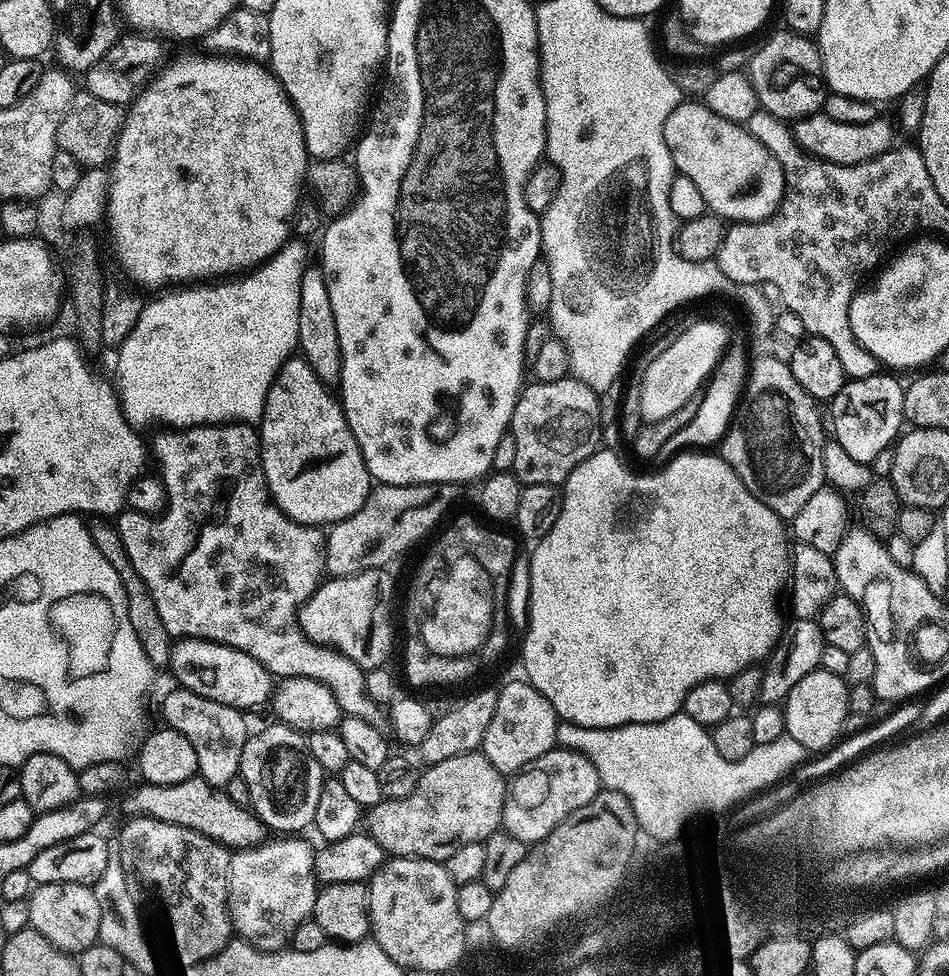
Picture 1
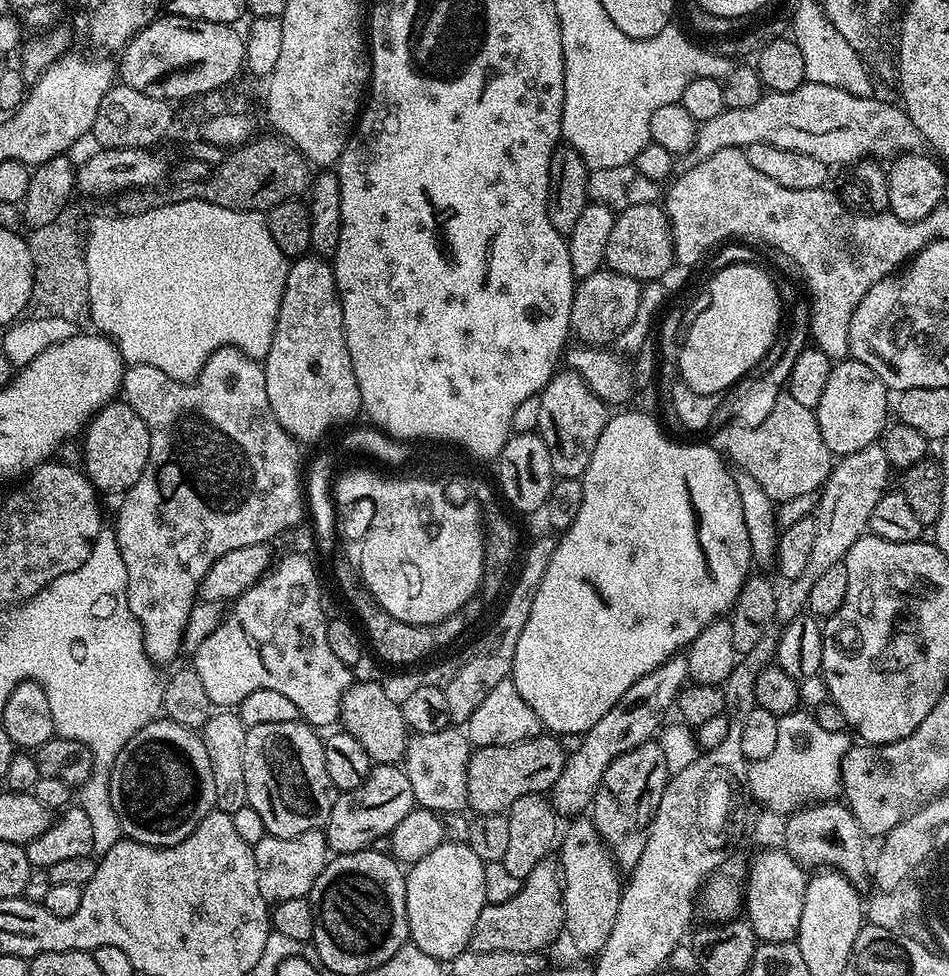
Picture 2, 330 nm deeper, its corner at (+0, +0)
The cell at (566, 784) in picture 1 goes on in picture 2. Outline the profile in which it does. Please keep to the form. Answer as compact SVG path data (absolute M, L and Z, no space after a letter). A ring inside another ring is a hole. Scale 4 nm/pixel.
M684 654L672 656L650 674L638 678L638 682L634 682L634 686L622 694L620 701L590 731L583 733L581 740L584 741L573 752L571 749L567 753L562 774L558 774L558 782L554 782L550 793L553 810L567 818L587 813L610 762L614 762L614 758L623 752L649 743L661 731L665 723L664 715L671 708L673 711L681 690L688 683L688 658Z

